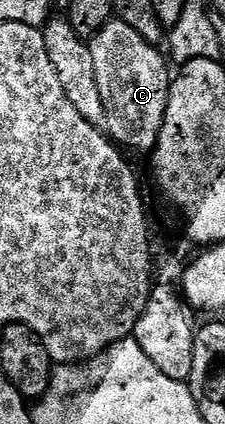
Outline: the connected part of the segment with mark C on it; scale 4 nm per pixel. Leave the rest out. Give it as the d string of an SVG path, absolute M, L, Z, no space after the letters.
M119 18L109 20L108 25L97 36L91 37L88 49L94 58L94 78L98 78L98 94L102 94L102 106L106 110L104 128L107 135L121 149L137 148L144 154L151 153L156 147L166 118L170 87L169 61L166 56L164 61L164 56L159 52L160 48L157 45L147 41L138 30L134 30L134 26L130 26L125 20Z

